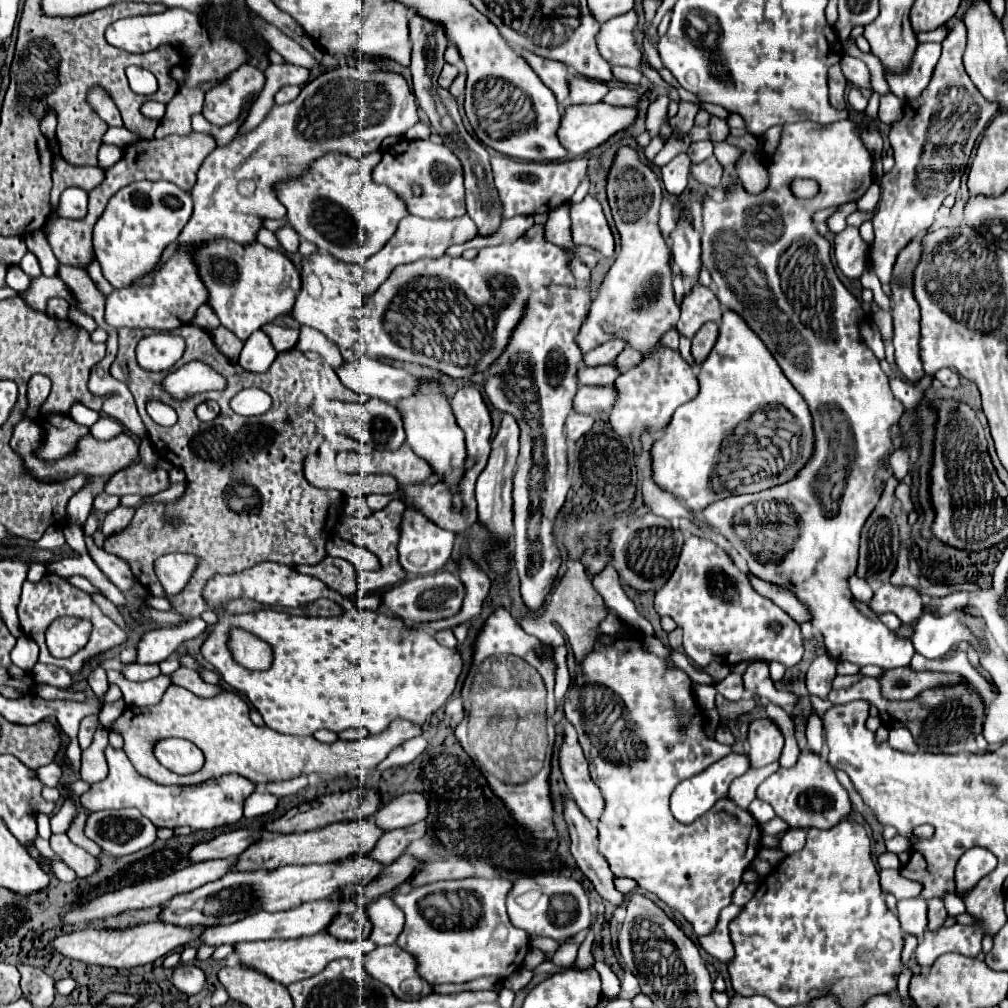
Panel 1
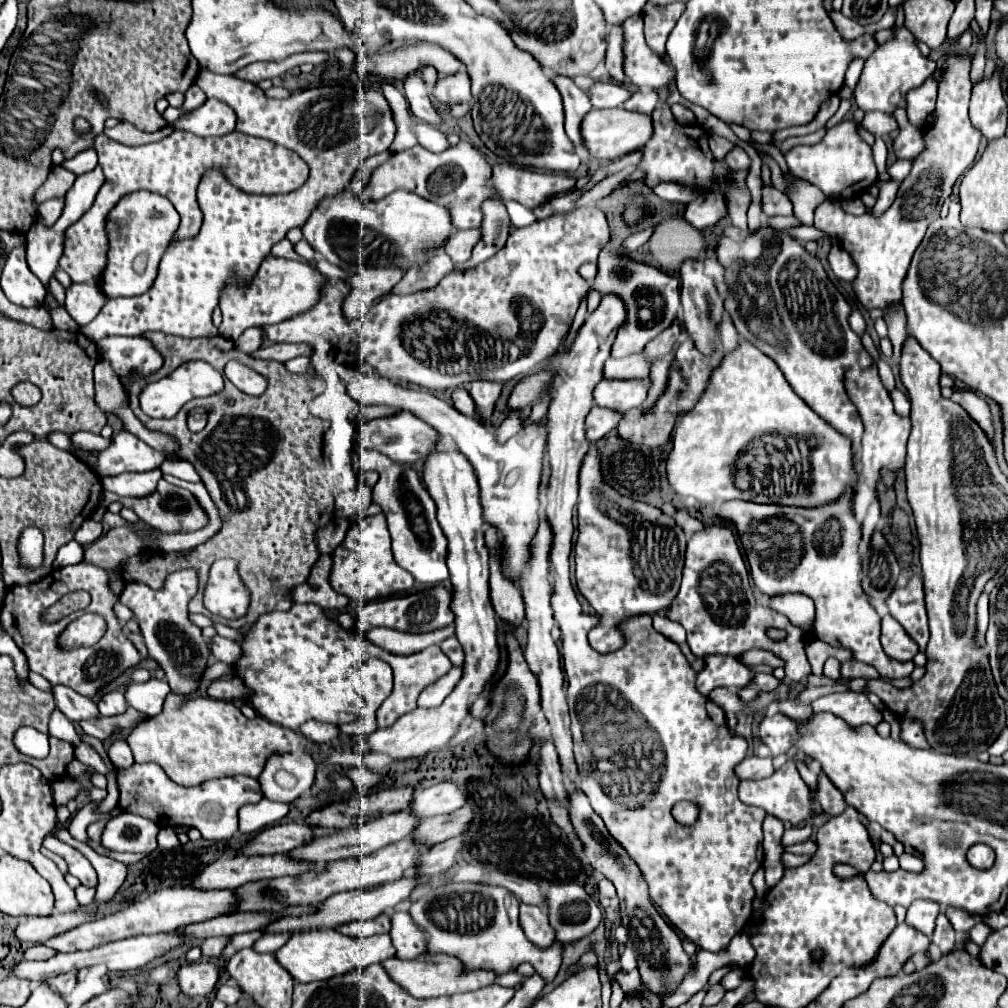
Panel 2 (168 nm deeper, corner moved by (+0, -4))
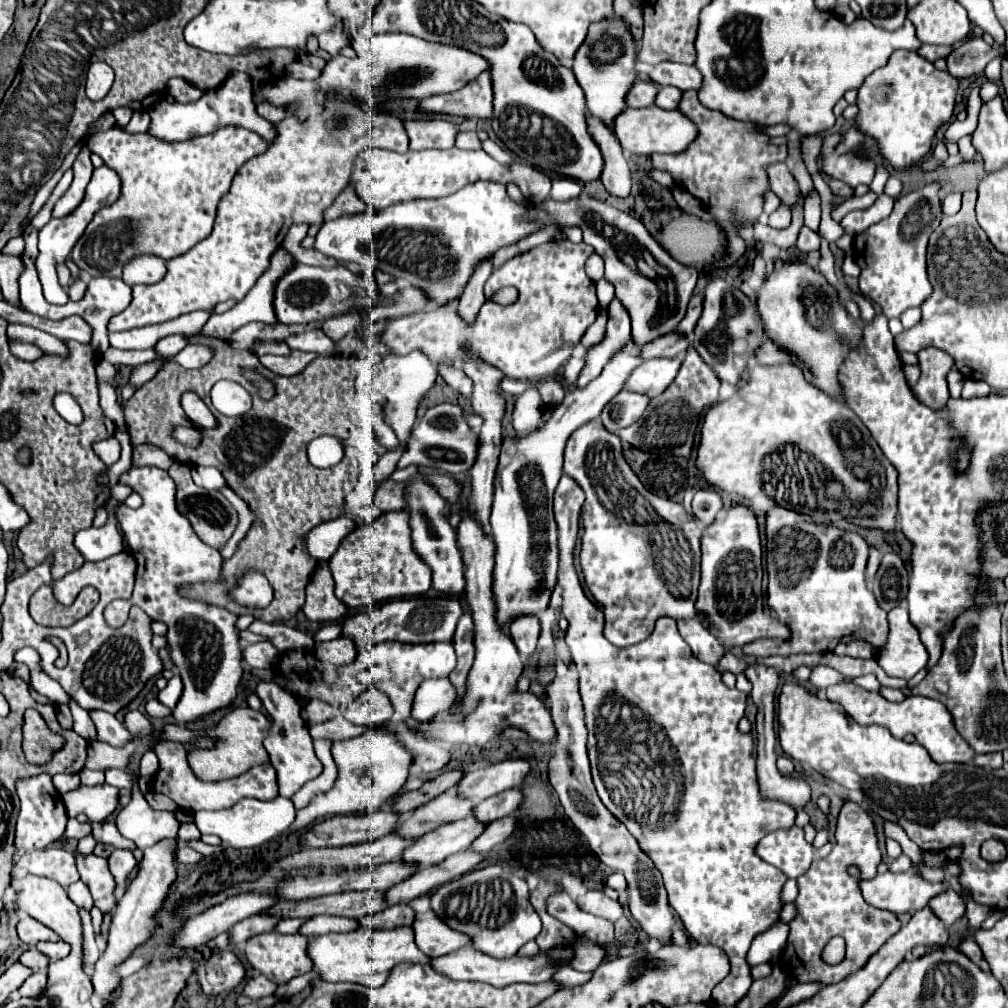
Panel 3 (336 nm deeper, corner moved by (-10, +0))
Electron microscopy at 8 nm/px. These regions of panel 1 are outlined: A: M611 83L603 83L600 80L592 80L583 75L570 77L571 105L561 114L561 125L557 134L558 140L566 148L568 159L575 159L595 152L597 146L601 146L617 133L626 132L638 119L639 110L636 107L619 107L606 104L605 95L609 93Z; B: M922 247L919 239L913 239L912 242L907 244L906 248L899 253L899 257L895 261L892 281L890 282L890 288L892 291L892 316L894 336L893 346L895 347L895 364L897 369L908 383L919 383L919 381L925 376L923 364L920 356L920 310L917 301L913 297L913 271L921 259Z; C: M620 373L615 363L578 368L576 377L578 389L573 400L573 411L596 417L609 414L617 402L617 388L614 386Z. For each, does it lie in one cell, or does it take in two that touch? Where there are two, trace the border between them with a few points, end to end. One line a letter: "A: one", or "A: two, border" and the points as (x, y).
A: two, border (603, 101), (587, 104), (571, 105)
B: one
C: two, border (579, 384), (596, 385), (613, 385)

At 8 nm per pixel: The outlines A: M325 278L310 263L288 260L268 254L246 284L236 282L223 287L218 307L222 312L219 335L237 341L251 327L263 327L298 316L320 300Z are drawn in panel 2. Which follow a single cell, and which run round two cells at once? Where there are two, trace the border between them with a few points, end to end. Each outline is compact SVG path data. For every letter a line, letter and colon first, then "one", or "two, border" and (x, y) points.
A: one

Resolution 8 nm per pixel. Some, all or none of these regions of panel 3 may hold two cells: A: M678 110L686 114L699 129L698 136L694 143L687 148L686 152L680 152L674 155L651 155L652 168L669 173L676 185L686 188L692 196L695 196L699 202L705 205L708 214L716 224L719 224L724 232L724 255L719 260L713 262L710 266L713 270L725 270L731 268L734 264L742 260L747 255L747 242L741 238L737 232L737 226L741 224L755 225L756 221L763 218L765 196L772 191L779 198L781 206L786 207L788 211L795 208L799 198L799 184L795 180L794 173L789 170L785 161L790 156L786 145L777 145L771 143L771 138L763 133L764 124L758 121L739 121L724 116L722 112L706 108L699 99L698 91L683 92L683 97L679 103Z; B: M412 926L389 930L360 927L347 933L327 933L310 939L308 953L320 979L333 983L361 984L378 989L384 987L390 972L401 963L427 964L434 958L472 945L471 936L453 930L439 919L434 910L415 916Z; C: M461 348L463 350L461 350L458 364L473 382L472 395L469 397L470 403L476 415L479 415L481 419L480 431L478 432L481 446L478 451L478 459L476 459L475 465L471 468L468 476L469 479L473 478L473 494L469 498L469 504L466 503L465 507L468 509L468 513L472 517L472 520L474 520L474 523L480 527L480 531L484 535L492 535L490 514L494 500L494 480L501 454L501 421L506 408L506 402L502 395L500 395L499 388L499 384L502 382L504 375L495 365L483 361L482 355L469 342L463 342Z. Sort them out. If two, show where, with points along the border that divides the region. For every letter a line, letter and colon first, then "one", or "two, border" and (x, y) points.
A: two, border (784, 163), (773, 162), (767, 167), (766, 174), (771, 190)
B: two, border (412, 926), (416, 945), (431, 959)
C: one

